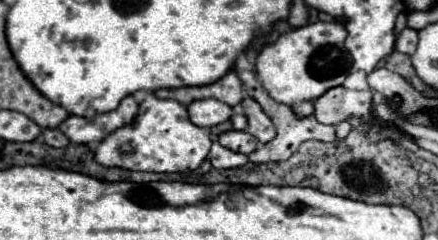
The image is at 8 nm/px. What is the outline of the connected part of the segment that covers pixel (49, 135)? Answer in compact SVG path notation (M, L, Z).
M43 129L43 141L51 147L67 147L69 139L59 129Z

